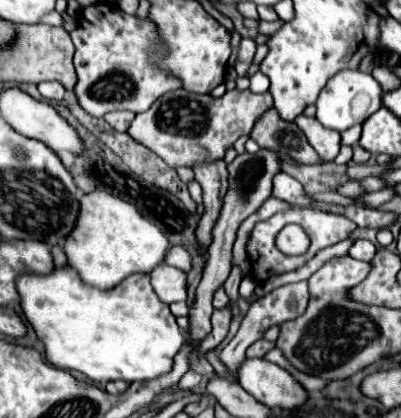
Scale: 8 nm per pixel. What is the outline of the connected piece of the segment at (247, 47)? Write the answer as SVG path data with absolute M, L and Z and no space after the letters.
M242 38L240 42L240 50L238 50L238 62L236 62L236 74L238 76L246 76L248 68L252 66L256 54L256 42L252 38Z

